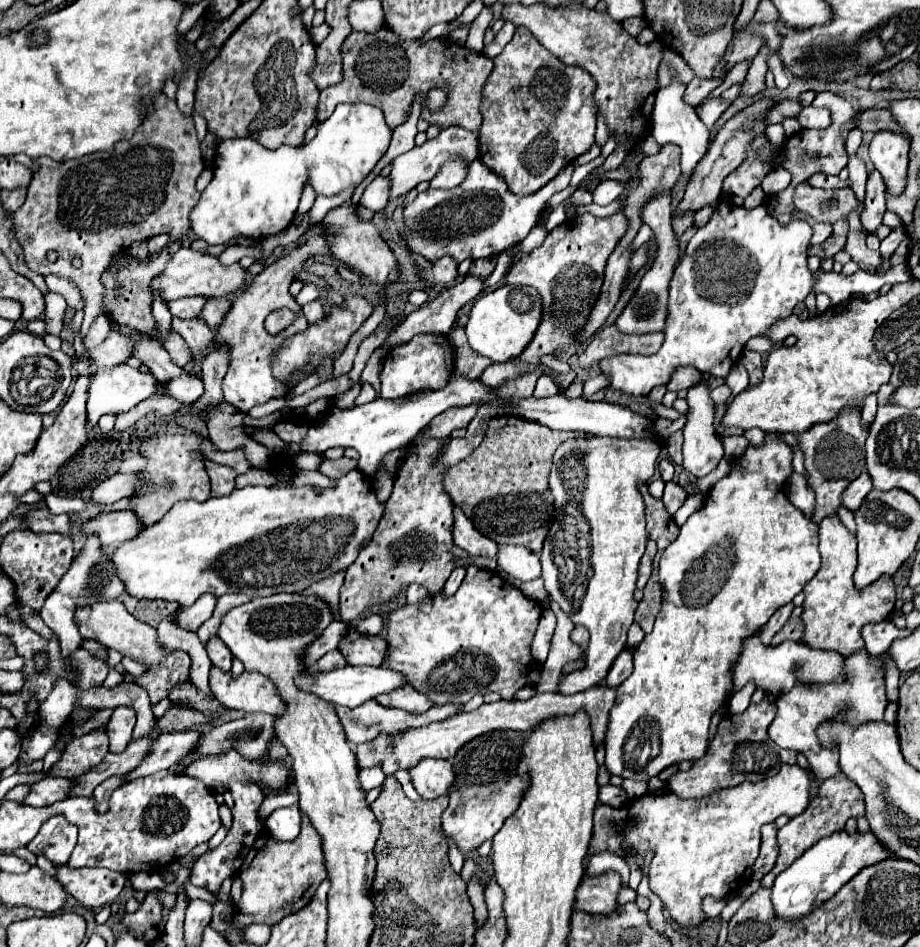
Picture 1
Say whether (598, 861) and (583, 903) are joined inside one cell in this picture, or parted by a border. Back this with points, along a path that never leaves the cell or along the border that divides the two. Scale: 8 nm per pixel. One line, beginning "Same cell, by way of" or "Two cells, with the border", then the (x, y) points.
Two cells, with the border (586, 876), (595, 878), (599, 875), (603, 875), (604, 872), (613, 870), (619, 873), (619, 875), (622, 877), (622, 884), (625, 888)

